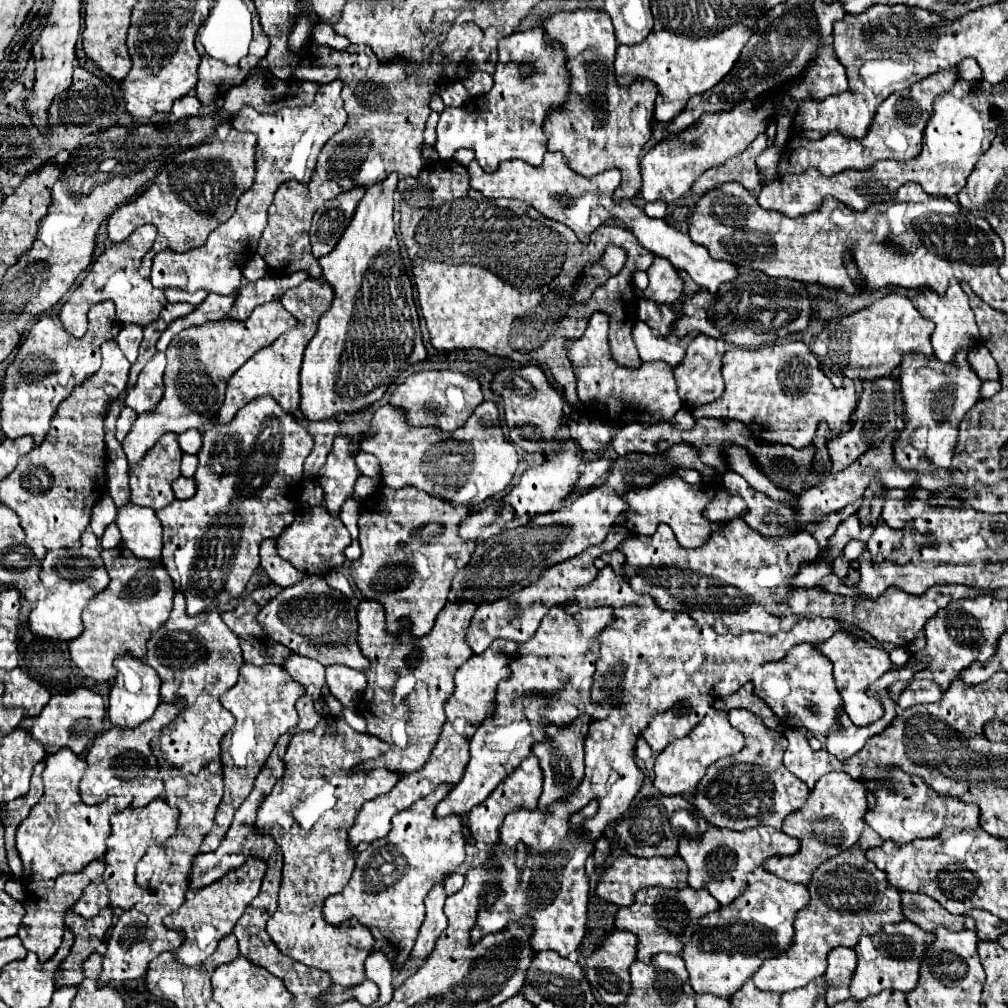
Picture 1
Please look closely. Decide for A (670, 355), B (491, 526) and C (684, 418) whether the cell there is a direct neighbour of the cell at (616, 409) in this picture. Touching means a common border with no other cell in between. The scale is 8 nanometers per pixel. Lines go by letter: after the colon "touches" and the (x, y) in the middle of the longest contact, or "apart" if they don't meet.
A: touches (658, 360)
B: apart
C: touches (676, 413)

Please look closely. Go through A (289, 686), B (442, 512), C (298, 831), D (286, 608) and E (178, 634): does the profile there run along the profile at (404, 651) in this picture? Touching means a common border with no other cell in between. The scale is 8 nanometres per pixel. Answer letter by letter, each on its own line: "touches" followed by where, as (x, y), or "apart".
A: apart
B: touches (404, 617)
C: touches (382, 740)
D: touches (360, 647)
E: apart

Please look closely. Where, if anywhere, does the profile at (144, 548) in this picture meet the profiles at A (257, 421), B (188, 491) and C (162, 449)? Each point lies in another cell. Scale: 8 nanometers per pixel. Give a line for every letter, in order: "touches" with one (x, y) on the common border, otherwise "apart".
A: touches (161, 534)
B: apart
C: touches (142, 505)

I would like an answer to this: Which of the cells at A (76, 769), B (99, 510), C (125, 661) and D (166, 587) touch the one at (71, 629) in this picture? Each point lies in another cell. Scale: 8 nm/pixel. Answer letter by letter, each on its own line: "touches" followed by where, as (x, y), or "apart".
A: apart
B: touches (93, 532)
C: apart
D: touches (94, 595)

